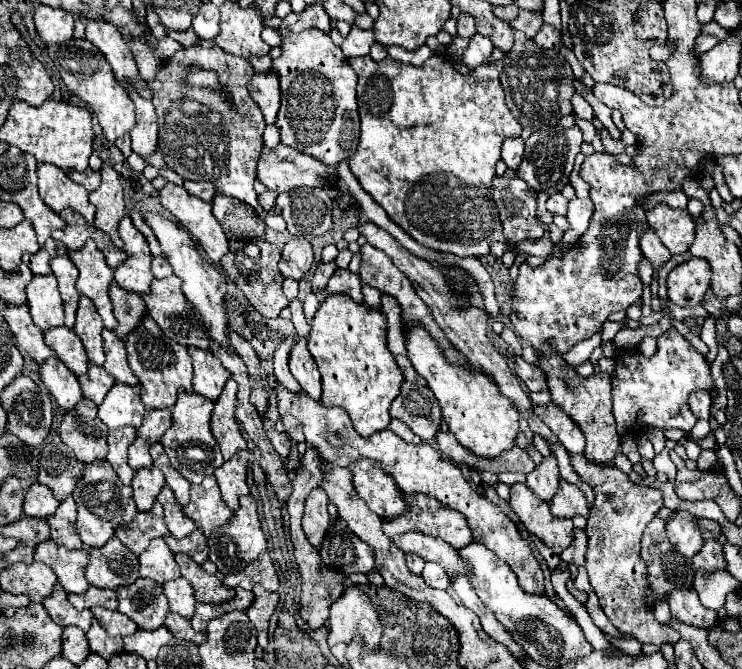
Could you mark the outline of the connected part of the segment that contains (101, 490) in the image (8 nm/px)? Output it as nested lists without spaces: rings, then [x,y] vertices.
[[[106,460],[90,462],[84,466],[84,474],[78,480],[72,498],[76,500],[78,506],[78,516],[76,516],[76,530],[82,538],[82,542],[90,548],[98,548],[106,544],[118,526],[126,526],[134,520],[138,514],[138,508],[132,498],[132,488],[124,486],[122,480],[118,480],[118,474]]]

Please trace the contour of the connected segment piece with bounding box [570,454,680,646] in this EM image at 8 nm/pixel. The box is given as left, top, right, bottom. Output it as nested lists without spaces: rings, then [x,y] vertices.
[[[582,454],[570,456],[574,472],[590,484],[594,490],[594,504],[586,522],[588,552],[586,552],[586,572],[596,592],[600,606],[608,620],[624,634],[634,636],[642,644],[676,644],[680,640],[674,628],[660,624],[652,612],[644,606],[644,590],[648,588],[646,564],[640,560],[640,538],[648,522],[662,508],[662,492],[636,486],[630,478],[616,466],[594,466],[586,464]]]

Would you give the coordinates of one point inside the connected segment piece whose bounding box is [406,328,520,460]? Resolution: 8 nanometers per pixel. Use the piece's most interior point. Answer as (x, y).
(482, 420)

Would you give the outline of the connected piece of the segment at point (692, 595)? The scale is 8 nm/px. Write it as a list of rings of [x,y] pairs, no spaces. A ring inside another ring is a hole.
[[[692,588],[672,590],[668,596],[668,604],[672,616],[682,620],[684,624],[710,630],[718,622],[718,614],[714,610],[704,608],[698,600],[698,594]]]

